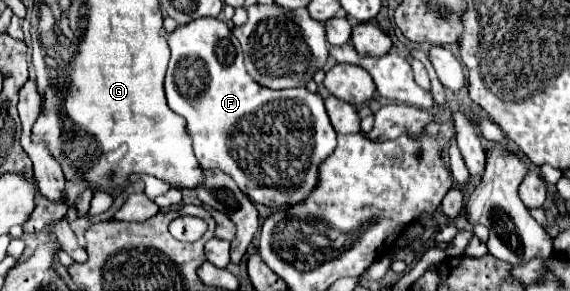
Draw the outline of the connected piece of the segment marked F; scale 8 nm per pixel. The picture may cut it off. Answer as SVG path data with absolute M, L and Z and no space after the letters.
M201 17L179 25L173 33L169 33L167 43L171 47L171 61L165 77L167 103L175 113L185 117L199 165L209 169L219 167L231 175L239 189L255 203L267 207L287 207L305 201L319 183L317 175L321 163L337 145L337 133L329 123L321 95L309 93L305 87L273 91L253 83L243 65L241 45L221 19Z

